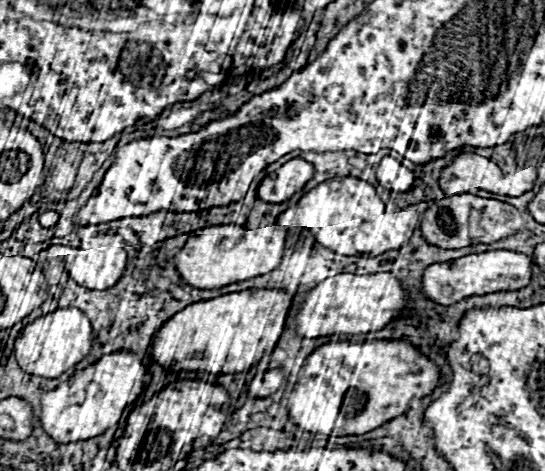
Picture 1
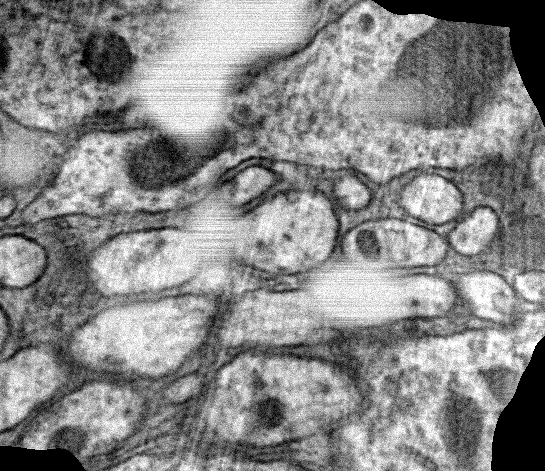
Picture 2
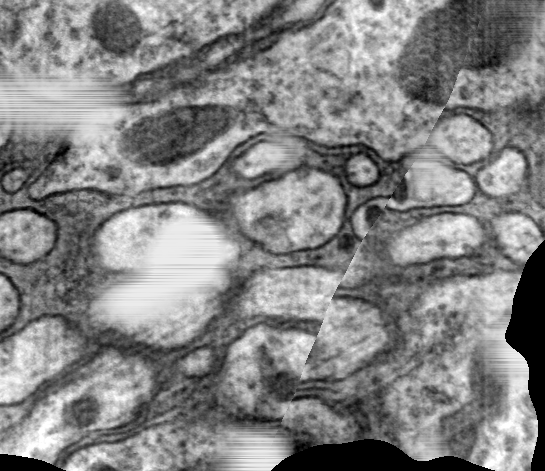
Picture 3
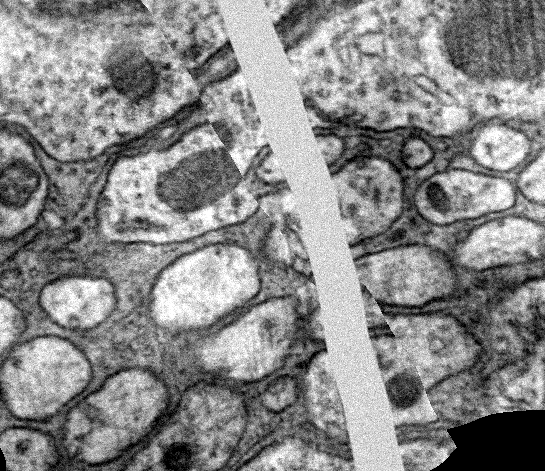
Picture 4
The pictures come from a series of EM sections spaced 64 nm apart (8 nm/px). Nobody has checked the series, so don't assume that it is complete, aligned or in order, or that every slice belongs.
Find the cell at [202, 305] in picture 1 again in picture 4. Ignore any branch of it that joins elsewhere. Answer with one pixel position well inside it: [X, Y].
[259, 344]

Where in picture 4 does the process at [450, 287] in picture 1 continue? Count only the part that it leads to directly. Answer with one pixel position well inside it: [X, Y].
[511, 240]

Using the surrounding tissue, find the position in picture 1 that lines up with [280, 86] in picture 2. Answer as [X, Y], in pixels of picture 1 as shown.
[315, 78]

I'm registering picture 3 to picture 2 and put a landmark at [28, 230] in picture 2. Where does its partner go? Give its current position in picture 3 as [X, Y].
[37, 204]

